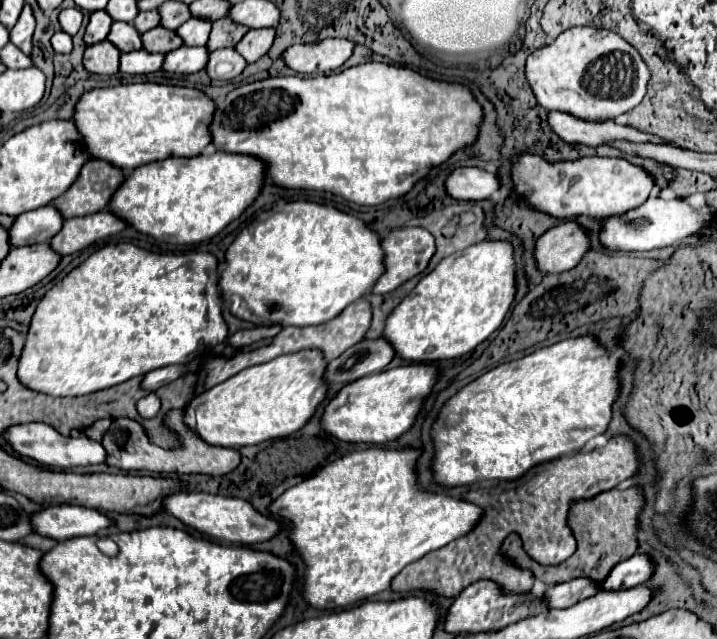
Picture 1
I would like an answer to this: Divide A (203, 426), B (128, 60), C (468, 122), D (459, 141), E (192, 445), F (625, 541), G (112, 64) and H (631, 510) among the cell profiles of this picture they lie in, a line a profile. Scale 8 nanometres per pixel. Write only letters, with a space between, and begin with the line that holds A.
A
B
C D
E
F H
G

